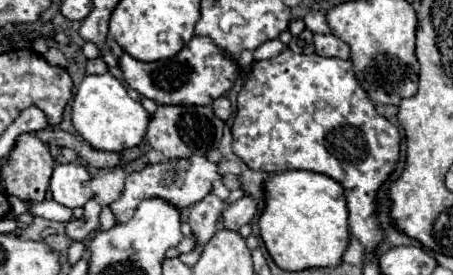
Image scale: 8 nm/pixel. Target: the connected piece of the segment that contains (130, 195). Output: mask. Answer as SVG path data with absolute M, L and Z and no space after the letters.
M194 156L194 158L184 158L184 160L164 160L158 164L148 164L142 170L130 172L126 176L124 190L122 190L120 198L110 204L110 210L116 216L116 224L124 224L134 216L138 204L146 198L162 198L178 210L190 208L192 204L202 200L212 190L212 184L218 178L222 178L218 172L218 166L214 162L208 162L204 156Z

